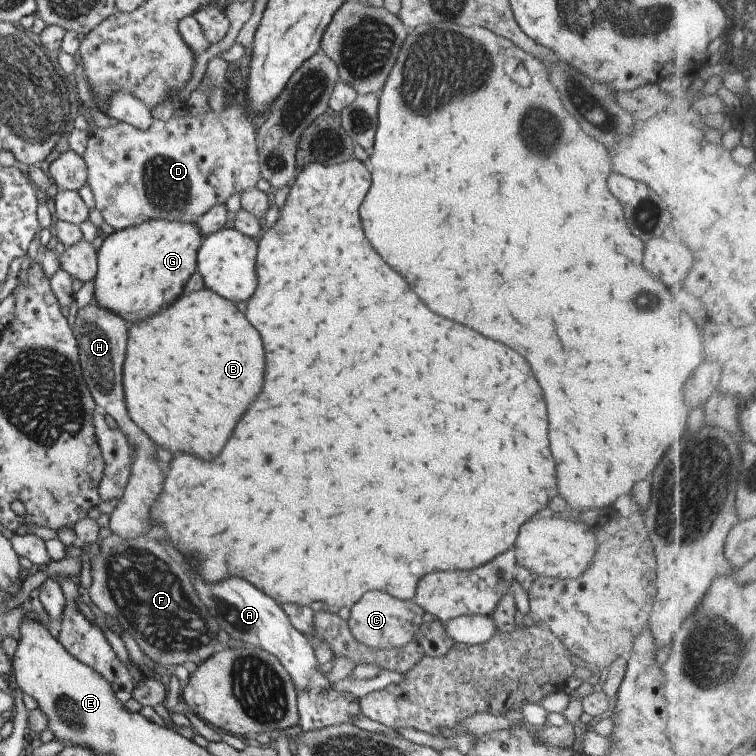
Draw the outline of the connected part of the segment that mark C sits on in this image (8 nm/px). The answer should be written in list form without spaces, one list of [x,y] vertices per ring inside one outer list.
[[[369,591],[353,604],[349,612],[346,623],[353,638],[376,651],[402,647],[415,638],[424,610],[413,602],[396,599],[386,592]]]

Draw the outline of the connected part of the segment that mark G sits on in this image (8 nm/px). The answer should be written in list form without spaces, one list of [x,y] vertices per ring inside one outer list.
[[[146,220],[136,227],[114,231],[102,240],[96,251],[93,300],[99,307],[120,316],[126,324],[138,323],[156,315],[159,310],[167,309],[182,294],[187,279],[196,271],[196,252],[201,241],[197,227],[180,220]]]

